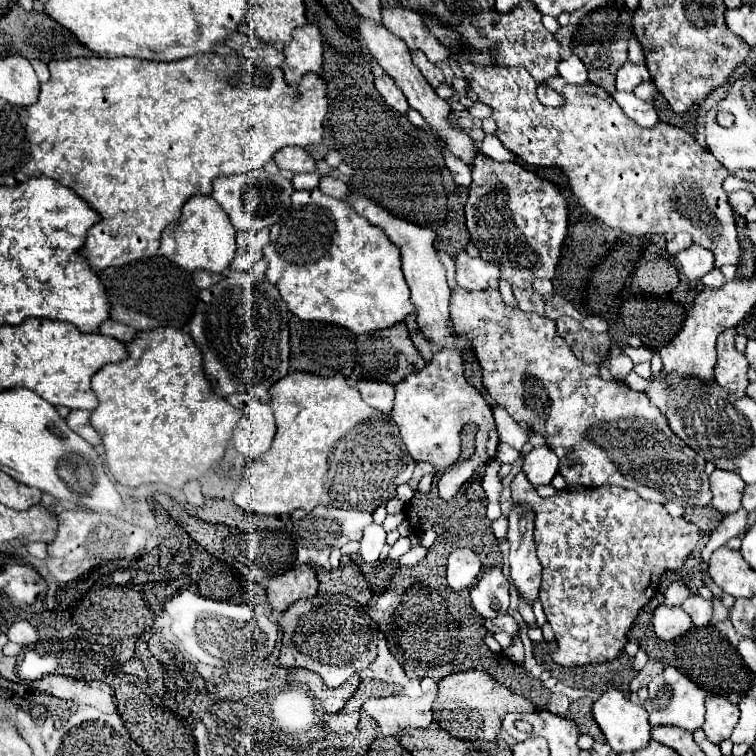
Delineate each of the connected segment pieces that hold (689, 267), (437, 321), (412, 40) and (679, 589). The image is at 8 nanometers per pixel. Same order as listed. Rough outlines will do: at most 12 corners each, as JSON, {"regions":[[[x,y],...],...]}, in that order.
{"regions":[[[704,247],[676,255],[684,275],[698,281],[714,269],[714,255]],[[356,191],[346,203],[402,251],[402,273],[426,339],[460,353],[436,233]],[[382,7],[382,25],[410,51],[442,63],[452,51],[416,11]],[[674,583],[666,589],[664,605],[678,607],[688,595],[682,583]]]}

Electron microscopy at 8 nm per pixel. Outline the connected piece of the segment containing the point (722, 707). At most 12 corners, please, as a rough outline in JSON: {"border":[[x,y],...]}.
{"border":[[724,697],[706,699],[702,731],[720,745],[738,723],[738,707]]}

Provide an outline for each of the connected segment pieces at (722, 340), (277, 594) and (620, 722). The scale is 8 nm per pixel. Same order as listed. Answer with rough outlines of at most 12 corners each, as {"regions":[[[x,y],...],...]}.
{"regions":[[[736,329],[720,333],[714,376],[744,397],[750,367]],[[300,565],[268,581],[274,611],[316,595],[318,579]],[[608,689],[592,713],[614,753],[650,743],[648,711]]]}

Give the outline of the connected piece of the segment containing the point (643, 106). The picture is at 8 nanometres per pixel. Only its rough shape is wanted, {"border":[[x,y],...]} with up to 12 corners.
{"border":[[616,91],[614,101],[622,111],[644,129],[658,123],[654,107]]}

